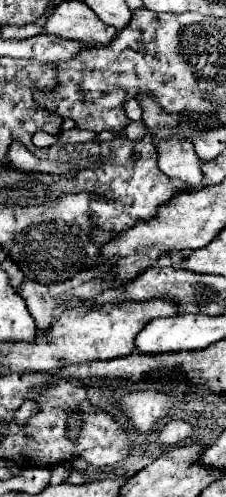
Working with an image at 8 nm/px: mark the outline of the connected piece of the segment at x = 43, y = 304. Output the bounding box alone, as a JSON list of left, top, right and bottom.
[19,280,55,330]

